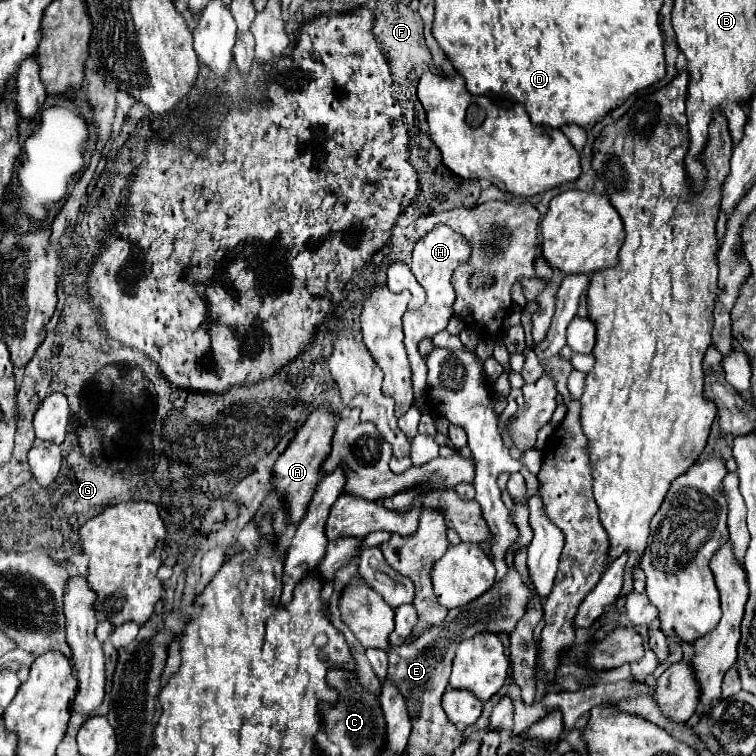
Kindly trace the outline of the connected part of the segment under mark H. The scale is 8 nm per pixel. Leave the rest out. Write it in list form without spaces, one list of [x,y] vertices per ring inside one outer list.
[[[438,225],[436,229],[432,229],[414,247],[410,269],[428,295],[422,309],[406,311],[402,317],[402,321],[404,321],[404,345],[406,345],[410,367],[412,367],[412,383],[414,383],[416,401],[424,401],[424,397],[426,397],[426,365],[418,353],[418,343],[422,339],[432,339],[436,333],[446,329],[446,325],[452,317],[452,307],[454,307],[454,299],[456,299],[456,293],[452,287],[452,275],[454,275],[456,267],[460,267],[468,261],[470,255],[472,255],[472,247],[468,247],[468,241],[460,233],[452,231],[446,225]]]

